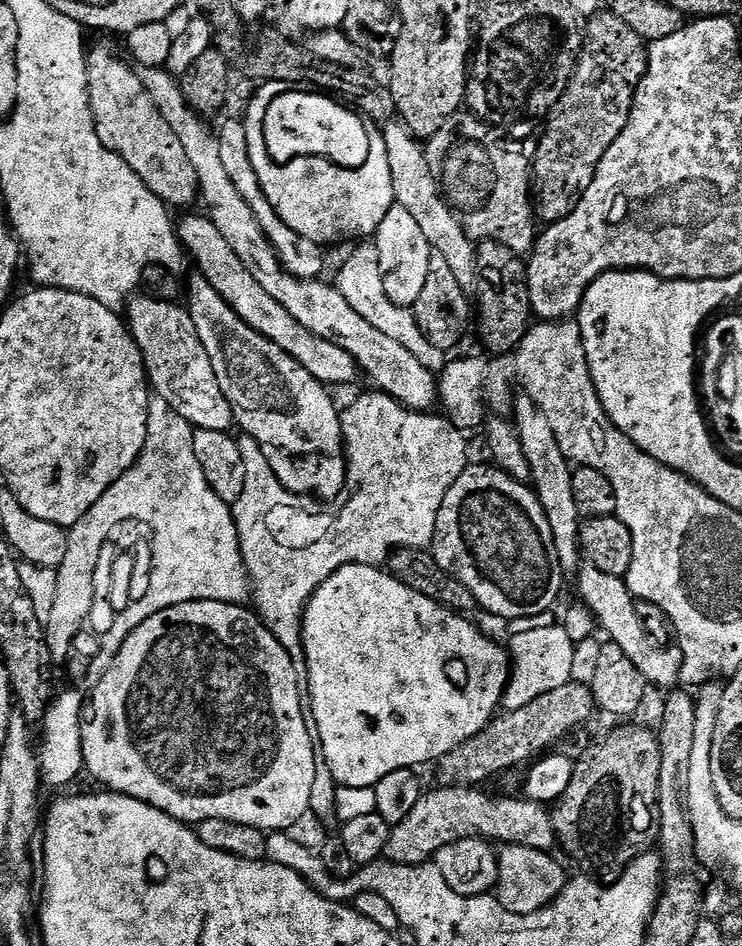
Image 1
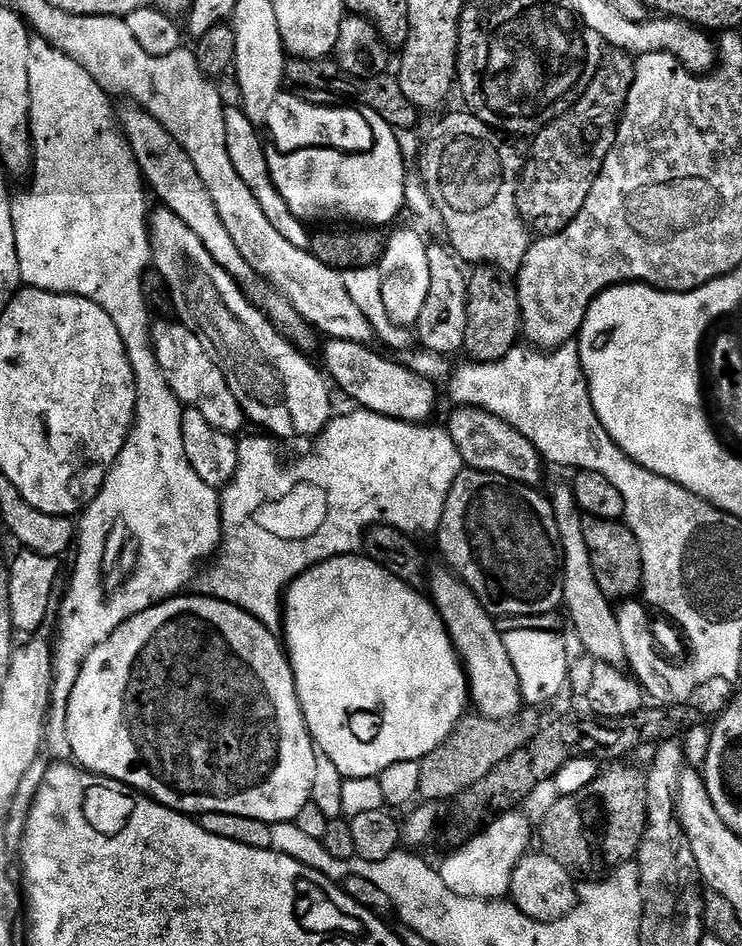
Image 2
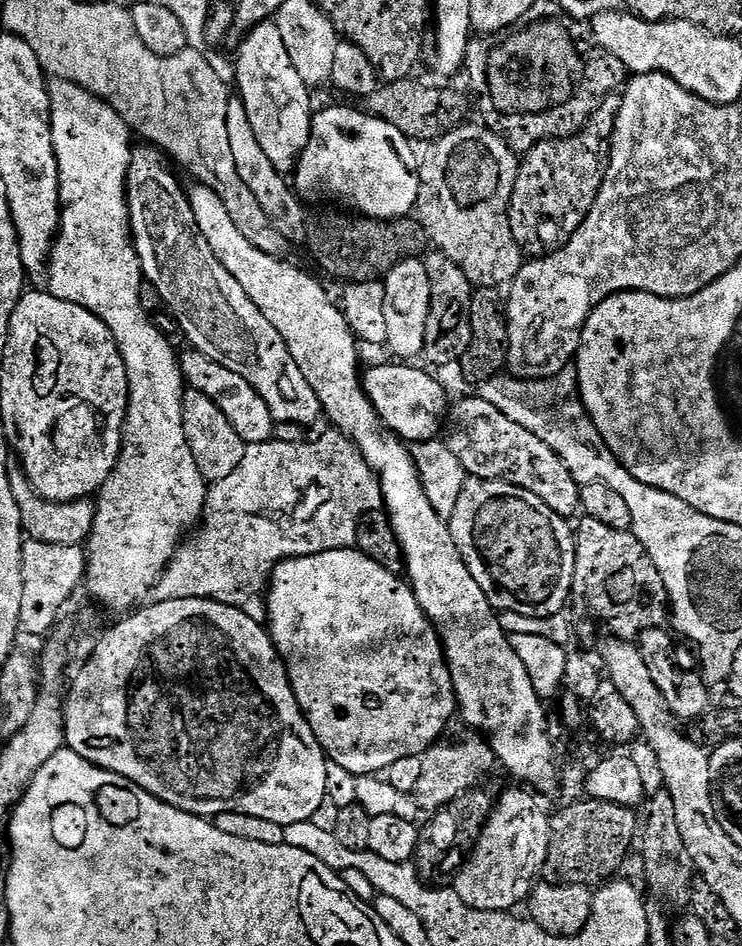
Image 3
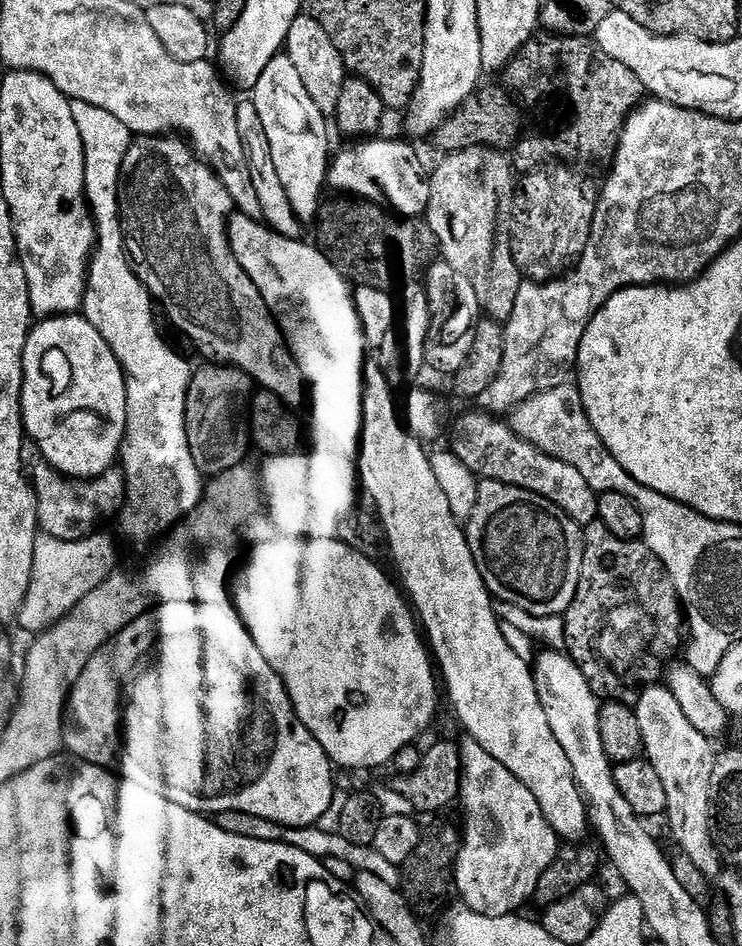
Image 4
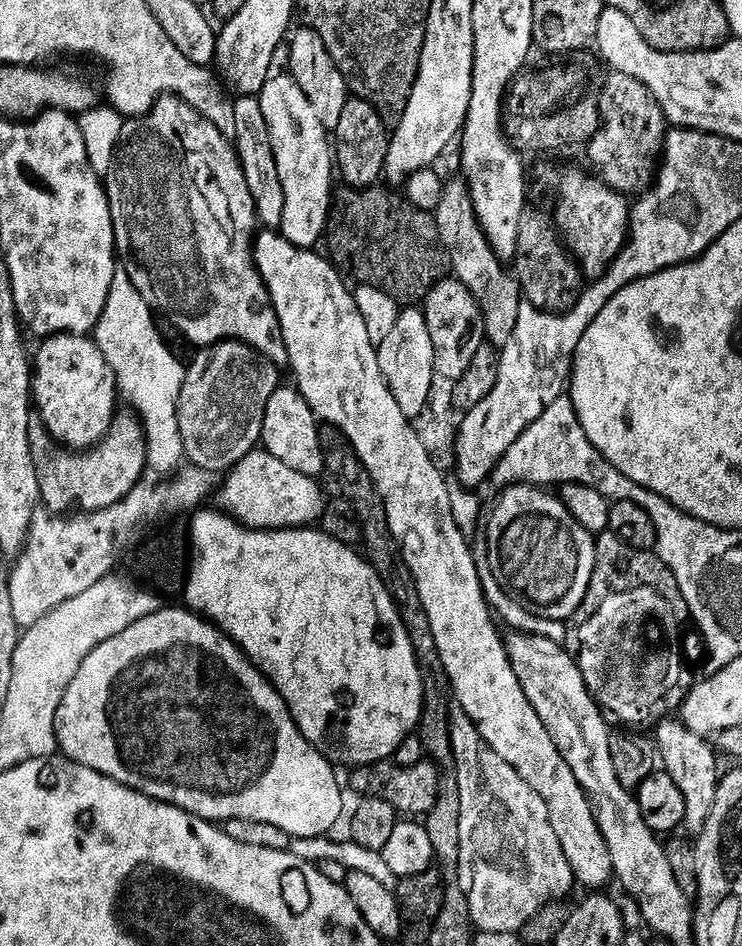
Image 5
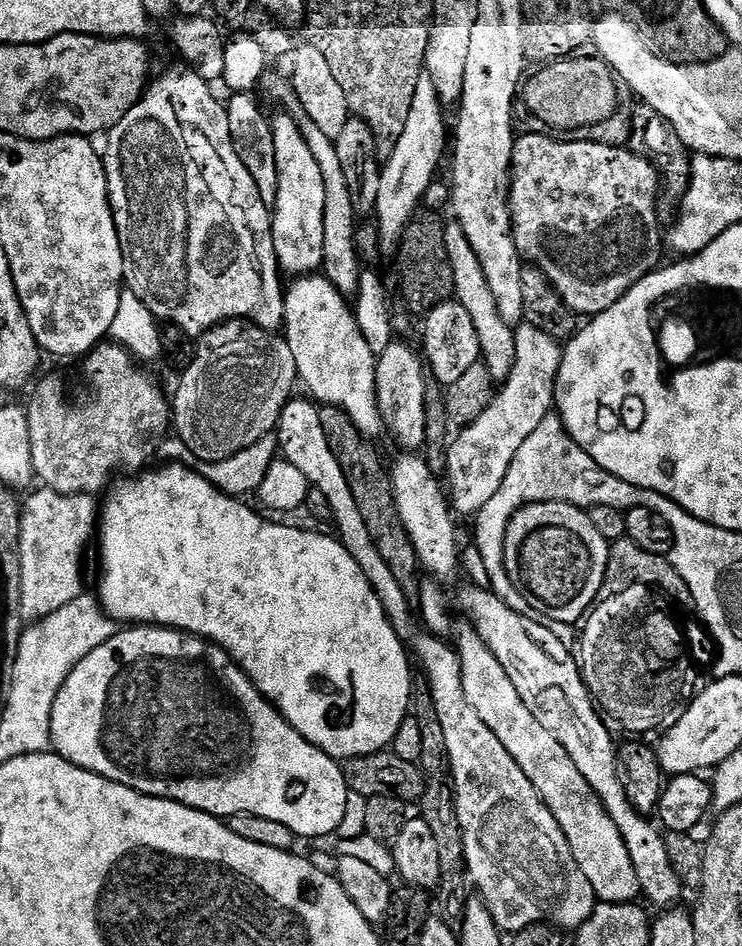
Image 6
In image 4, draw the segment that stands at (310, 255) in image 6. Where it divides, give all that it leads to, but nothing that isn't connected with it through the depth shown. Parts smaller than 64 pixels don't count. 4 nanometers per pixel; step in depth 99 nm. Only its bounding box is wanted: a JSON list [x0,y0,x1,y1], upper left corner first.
[250,54,330,221]

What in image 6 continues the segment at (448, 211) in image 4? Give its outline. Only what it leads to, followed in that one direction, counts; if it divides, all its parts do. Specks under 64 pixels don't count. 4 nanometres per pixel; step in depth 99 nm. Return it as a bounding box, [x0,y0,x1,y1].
[445,222,516,382]

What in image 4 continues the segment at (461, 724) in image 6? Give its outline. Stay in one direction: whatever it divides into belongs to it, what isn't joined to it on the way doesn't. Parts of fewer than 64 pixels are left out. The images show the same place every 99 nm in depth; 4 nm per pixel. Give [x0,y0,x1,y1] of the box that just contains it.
[454,738,558,916]

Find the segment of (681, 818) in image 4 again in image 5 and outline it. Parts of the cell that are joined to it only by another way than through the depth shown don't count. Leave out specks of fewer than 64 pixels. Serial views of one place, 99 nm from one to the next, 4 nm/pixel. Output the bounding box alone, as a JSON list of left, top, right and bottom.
[654,718,718,818]

